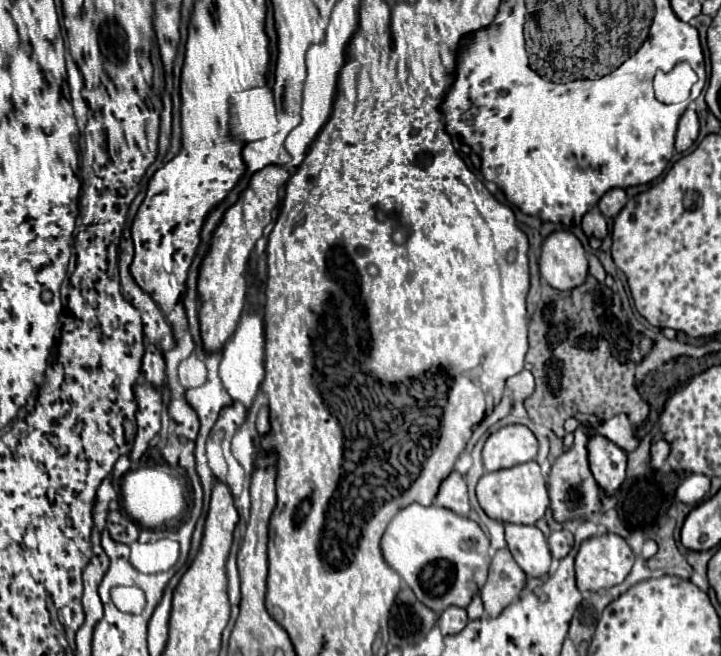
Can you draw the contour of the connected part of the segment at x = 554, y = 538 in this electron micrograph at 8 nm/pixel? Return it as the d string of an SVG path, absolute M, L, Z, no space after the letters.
M558 530L558 532L552 532L550 538L548 538L548 546L550 546L550 552L552 552L552 558L554 560L560 560L564 558L570 548L574 544L574 538L572 538L572 532L570 530Z

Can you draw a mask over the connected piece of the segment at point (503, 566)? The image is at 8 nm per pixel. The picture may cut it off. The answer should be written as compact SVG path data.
M508 548L496 552L490 564L490 574L480 590L486 612L502 612L512 604L526 586L526 574L510 556Z

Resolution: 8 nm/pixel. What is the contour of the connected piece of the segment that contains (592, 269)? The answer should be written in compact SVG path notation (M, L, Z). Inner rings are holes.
M590 254L590 256L588 256L588 272L590 272L598 282L604 282L604 278L606 278L604 268L602 268L600 260L598 260L594 254Z

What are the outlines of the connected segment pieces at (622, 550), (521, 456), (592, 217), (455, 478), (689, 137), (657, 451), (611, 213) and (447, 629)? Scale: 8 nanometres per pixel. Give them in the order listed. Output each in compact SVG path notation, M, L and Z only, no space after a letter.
M610 532L602 534L602 536L592 536L582 542L582 546L576 554L576 584L582 592L610 588L614 584L624 582L624 578L632 570L632 564L634 564L634 552L622 536L610 534Z
M508 424L492 432L484 444L482 460L488 472L512 468L534 460L538 454L538 440L524 424Z
M592 208L590 212L586 212L586 216L582 218L582 230L586 236L594 236L600 240L608 234L606 218L598 212L598 208Z
M452 470L446 480L442 480L438 496L434 498L434 504L454 510L456 514L468 516L470 504L468 504L468 492L466 492L466 480L460 472Z
M688 108L680 122L678 122L678 130L676 130L676 150L678 152L684 152L688 150L696 138L698 138L698 128L700 128L700 122L698 122L698 116L692 108Z
M658 440L658 442L654 442L654 446L652 446L652 462L650 462L650 466L652 466L652 468L662 468L662 464L664 464L666 458L668 458L668 454L670 454L670 444L668 444L666 440Z
M612 188L610 192L606 192L606 196L600 198L598 208L606 218L614 218L626 204L626 192L622 188Z
M458 606L446 608L446 610L438 616L438 622L436 622L436 626L440 628L440 632L442 632L444 636L448 636L448 634L458 634L466 624L468 624L468 614L466 614L464 608L458 608Z

